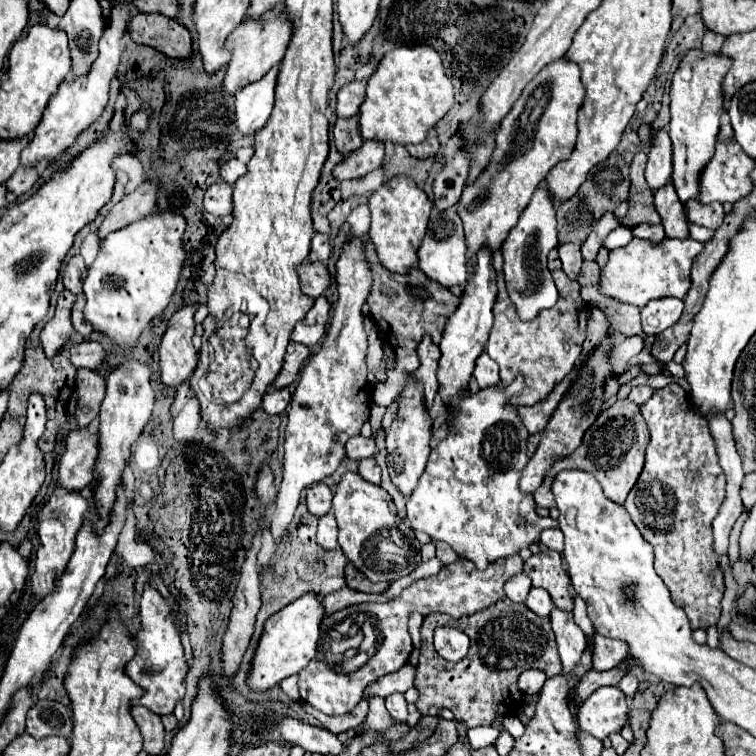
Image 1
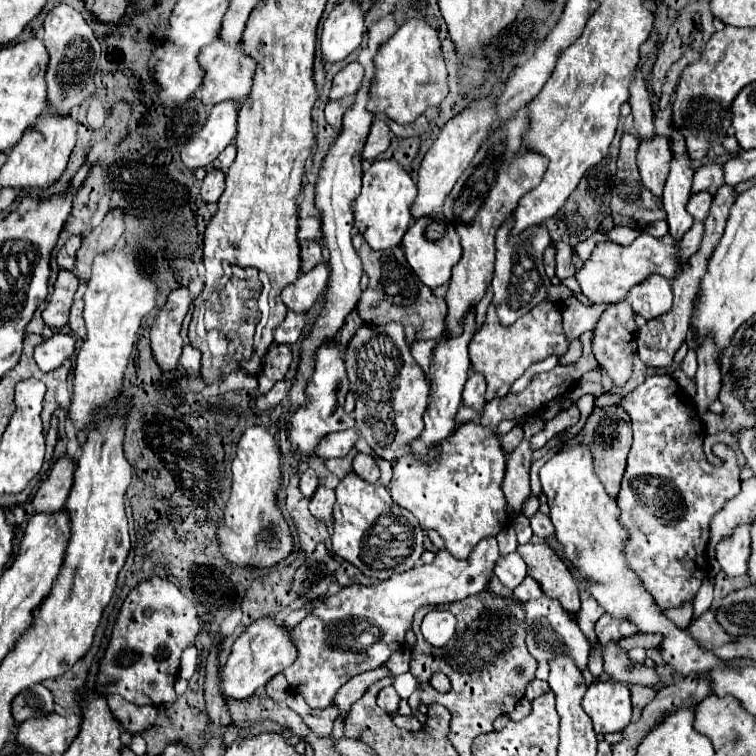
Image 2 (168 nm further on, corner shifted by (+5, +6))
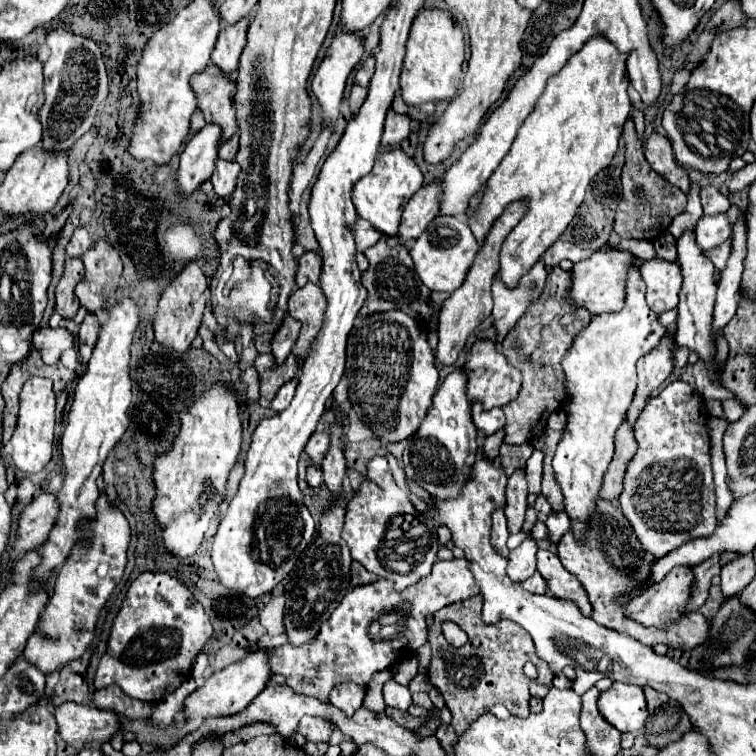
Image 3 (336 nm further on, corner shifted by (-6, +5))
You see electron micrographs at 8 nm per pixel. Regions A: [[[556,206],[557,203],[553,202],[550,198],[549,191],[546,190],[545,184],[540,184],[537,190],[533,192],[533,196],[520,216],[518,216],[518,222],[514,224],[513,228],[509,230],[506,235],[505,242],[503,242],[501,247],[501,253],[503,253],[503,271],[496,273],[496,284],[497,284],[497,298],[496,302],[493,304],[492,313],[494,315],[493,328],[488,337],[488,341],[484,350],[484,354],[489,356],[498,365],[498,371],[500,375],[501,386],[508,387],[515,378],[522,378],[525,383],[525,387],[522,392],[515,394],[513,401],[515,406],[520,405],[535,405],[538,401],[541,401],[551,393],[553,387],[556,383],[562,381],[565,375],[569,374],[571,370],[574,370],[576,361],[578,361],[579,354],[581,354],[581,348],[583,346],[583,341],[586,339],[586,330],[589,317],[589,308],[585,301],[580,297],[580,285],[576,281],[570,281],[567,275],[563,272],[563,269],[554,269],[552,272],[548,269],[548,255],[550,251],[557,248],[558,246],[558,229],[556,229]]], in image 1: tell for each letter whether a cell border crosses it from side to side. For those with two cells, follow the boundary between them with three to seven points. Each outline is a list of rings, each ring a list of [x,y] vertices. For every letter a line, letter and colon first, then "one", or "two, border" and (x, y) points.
A: two, border (502, 271), (507, 296), (517, 316), (525, 321), (556, 302), (558, 293), (552, 272)

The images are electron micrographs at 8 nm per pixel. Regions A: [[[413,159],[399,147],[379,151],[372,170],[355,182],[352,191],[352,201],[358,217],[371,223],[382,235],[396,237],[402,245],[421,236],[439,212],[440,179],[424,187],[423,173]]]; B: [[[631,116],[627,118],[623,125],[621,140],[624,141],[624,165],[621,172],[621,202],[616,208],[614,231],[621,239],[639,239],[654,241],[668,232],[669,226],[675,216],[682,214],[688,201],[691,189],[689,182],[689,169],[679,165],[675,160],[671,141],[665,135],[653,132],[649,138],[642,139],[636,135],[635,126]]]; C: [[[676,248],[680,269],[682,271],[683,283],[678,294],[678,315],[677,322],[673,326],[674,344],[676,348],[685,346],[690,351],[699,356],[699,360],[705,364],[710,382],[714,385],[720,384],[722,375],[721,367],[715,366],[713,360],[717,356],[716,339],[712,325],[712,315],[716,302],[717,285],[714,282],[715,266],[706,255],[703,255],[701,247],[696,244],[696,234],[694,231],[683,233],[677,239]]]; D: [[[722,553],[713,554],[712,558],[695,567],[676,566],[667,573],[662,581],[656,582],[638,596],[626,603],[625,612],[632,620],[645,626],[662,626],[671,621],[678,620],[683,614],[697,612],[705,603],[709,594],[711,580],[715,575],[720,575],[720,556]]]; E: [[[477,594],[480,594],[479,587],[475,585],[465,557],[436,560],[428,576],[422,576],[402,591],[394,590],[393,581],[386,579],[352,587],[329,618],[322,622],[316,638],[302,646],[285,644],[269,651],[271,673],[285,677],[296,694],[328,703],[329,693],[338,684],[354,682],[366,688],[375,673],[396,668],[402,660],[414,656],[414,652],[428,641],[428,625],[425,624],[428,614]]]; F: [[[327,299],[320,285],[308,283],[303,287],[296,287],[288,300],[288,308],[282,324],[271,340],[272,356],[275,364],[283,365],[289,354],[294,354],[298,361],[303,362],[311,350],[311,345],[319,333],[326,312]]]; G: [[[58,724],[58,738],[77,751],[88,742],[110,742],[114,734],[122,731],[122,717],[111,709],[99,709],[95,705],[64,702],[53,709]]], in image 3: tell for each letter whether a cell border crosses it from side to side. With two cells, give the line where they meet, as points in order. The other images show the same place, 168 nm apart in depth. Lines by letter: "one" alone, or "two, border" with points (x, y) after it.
A: two, border (423, 187), (403, 206), (396, 236)
B: two, border (644, 140), (642, 148), (646, 161), (664, 179), (676, 185), (687, 195)
C: one
D: two, border (693, 567), (694, 583), (686, 603), (687, 611)
E: one
F: two, border (286, 315), (290, 315), (300, 324), (298, 336), (290, 350), (292, 352)
G: one

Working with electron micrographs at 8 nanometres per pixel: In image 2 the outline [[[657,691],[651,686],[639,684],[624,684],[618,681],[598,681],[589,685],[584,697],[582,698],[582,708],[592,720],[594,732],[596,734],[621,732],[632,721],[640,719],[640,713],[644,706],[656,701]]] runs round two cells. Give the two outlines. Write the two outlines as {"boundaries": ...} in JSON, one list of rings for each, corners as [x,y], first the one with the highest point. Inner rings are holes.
{"boundaries":[[[[609,680],[589,685],[581,702],[596,734],[621,732],[631,723],[631,694],[627,684]]],[[[627,684],[627,686],[631,694],[632,721],[638,721],[644,706],[656,701],[657,691],[646,685]]]]}

